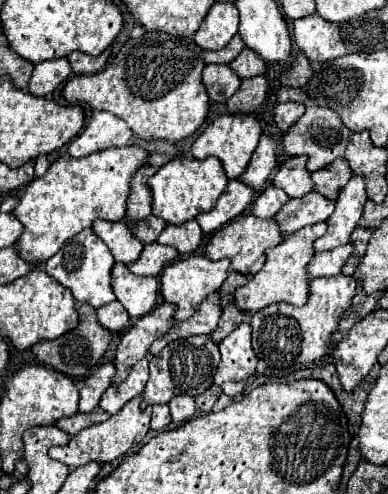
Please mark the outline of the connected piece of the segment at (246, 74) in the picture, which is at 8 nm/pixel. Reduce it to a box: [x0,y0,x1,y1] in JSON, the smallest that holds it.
[230,47,266,79]

